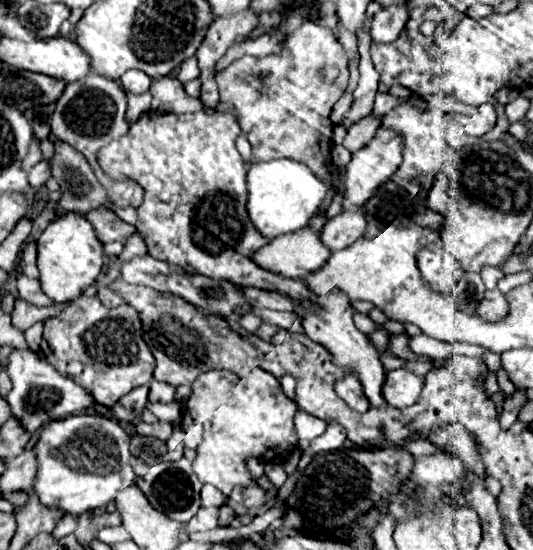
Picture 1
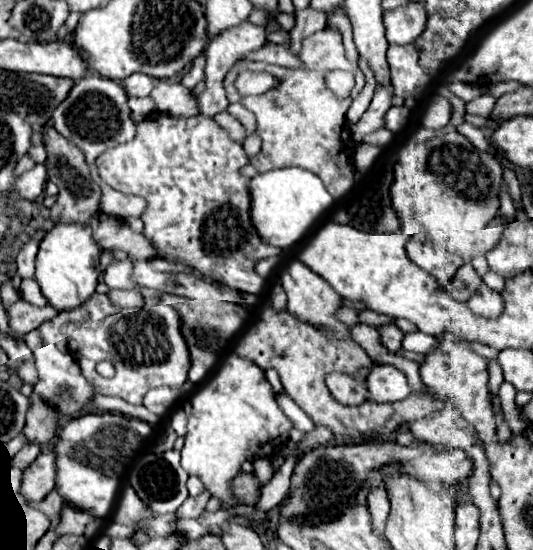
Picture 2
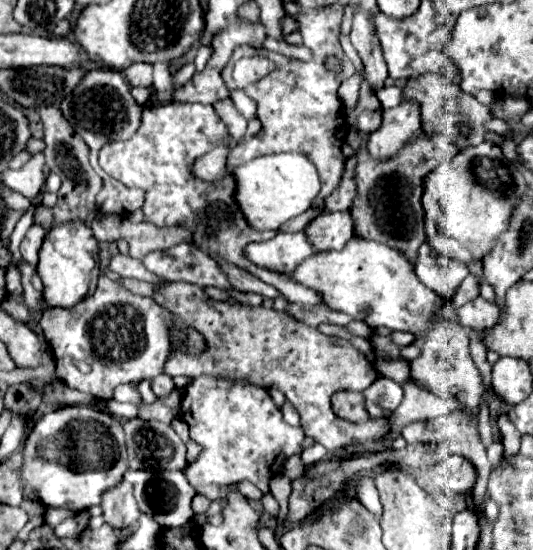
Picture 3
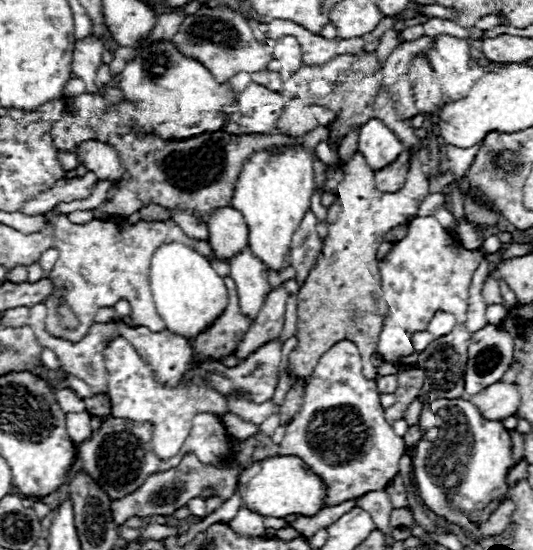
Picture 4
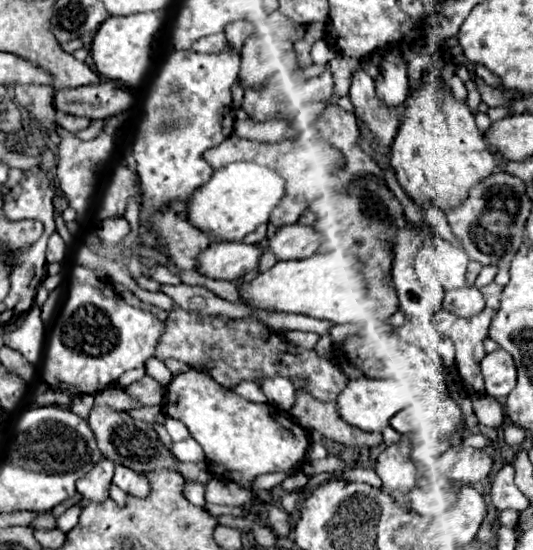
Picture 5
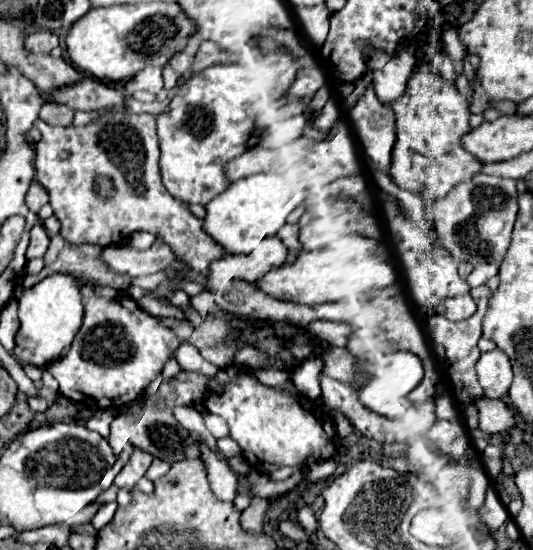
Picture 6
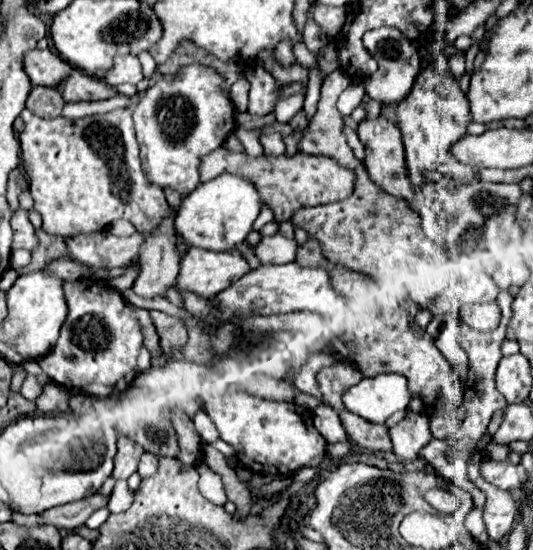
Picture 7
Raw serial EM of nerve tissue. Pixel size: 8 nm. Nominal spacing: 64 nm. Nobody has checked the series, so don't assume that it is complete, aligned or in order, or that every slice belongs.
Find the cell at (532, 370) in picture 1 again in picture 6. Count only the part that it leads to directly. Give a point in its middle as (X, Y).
(494, 370)

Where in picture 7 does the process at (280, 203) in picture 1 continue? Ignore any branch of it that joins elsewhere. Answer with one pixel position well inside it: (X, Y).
(218, 217)

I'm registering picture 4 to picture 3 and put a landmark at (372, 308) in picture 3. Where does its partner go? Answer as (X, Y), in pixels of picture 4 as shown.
(297, 178)

